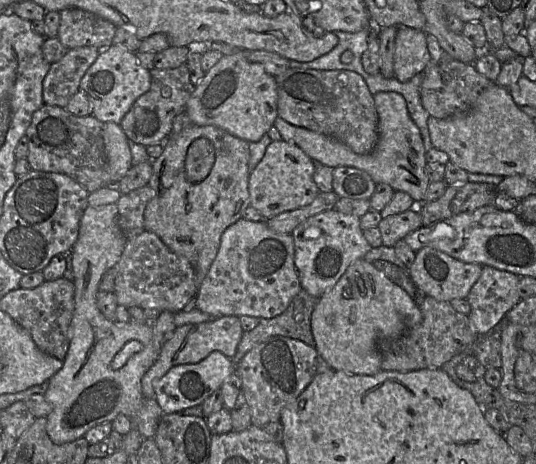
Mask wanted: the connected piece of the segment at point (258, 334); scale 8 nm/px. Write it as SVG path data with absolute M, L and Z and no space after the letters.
M302 288L283 313L273 318L259 318L254 329L244 331L232 362L237 364L248 351L273 336L287 336L314 347L311 315L317 301L318 298Z

